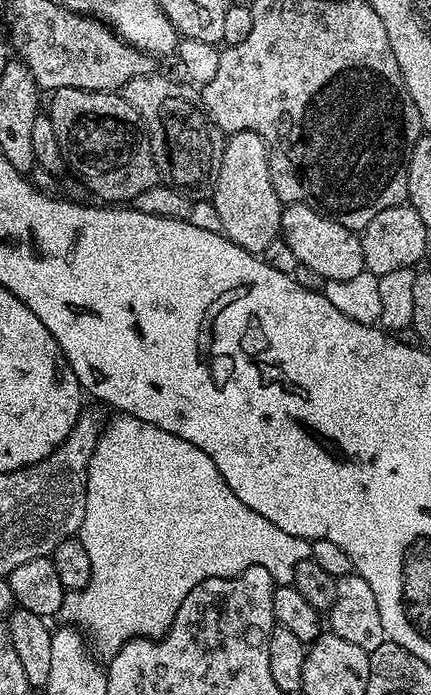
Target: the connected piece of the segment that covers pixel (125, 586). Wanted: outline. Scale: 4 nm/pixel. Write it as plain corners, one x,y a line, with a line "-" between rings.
120,414
115,418
117,420
109,428
107,425
101,431
100,440
96,443
96,449
88,463
86,514
82,518
78,538
82,542
82,546
86,546
86,555
90,557
90,574
92,577
90,582
86,582
82,591
65,591
64,601
58,613
59,619
64,619
61,621
65,625
76,630
85,628
88,631
89,637
87,636
87,639
90,641
91,647
97,653
100,651
105,658
111,658
126,642
141,638
159,638
168,632
182,606
182,602
186,602
186,598
192,594
194,586
198,586
202,582
222,580
225,576
237,576
239,572
250,566
262,566
270,570
272,579
276,581
277,585
291,585
294,570
298,570
298,562
312,559
312,541
303,540
294,534
286,534
286,530
278,530
278,526
274,526
274,522
262,518
262,514
258,514
246,502
242,502
242,498
238,498
238,494
234,494
234,490
230,490
230,486
226,486
222,474
218,474
218,466
214,466
214,462
205,452
198,450
198,446
186,442
186,438
178,438
158,426
147,424
127,414

